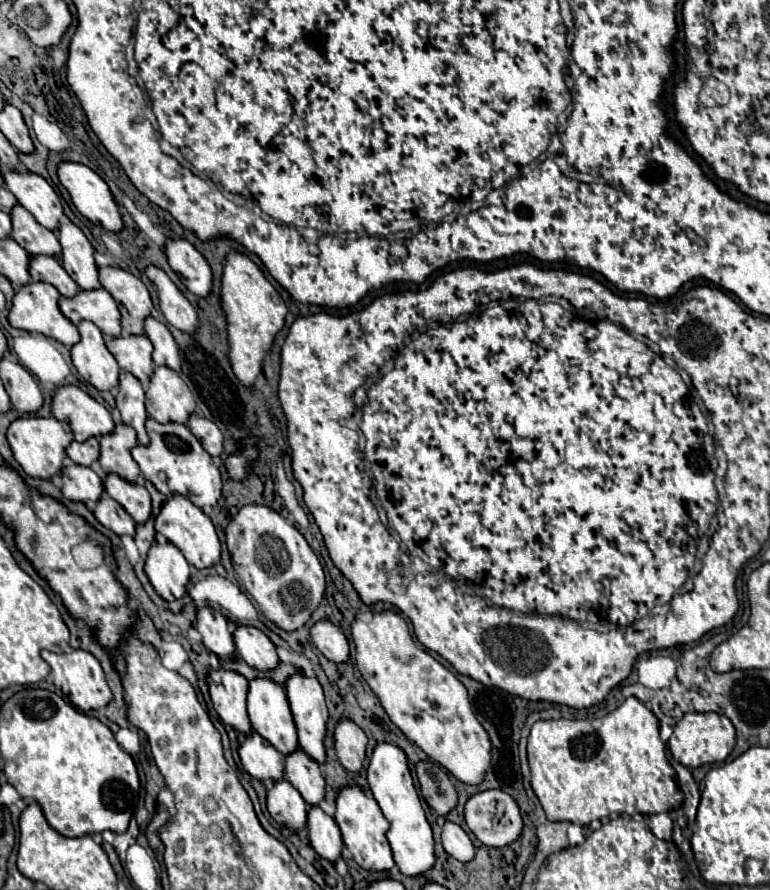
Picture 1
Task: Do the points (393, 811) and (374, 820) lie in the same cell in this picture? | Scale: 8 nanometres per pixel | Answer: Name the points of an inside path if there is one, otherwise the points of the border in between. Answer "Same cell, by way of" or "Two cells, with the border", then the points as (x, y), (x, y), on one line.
Two cells, with the border (370, 793), (378, 802), (384, 819), (389, 823), (386, 837), (388, 838), (389, 846), (392, 848), (395, 866)

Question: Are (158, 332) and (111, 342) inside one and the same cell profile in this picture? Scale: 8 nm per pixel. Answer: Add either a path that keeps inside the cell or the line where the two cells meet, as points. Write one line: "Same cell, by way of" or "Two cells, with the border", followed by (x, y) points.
Two cells, with the border (144, 333), (148, 335), (150, 341), (152, 342), (152, 357), (155, 366)

